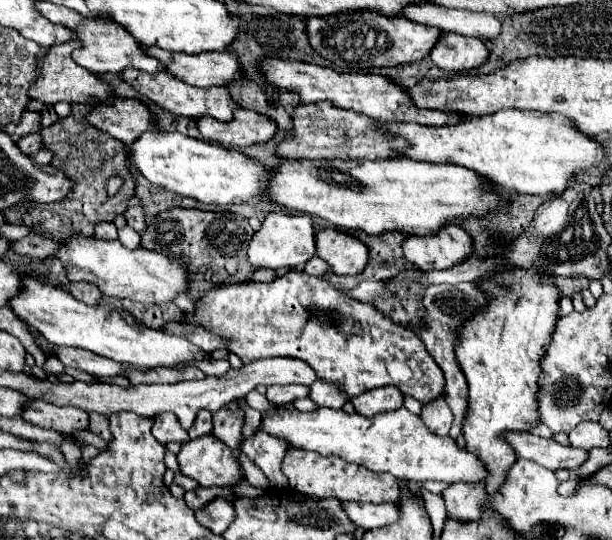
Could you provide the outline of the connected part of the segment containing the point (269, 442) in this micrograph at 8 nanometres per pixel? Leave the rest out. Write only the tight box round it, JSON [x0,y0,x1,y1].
[241,431,289,489]

